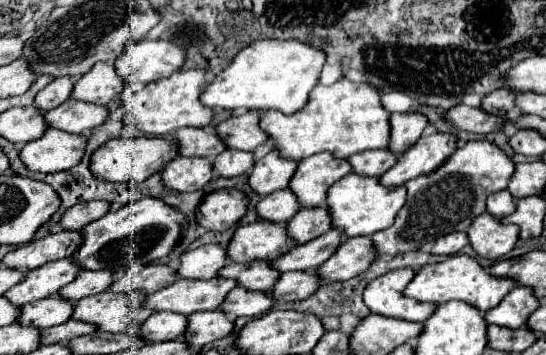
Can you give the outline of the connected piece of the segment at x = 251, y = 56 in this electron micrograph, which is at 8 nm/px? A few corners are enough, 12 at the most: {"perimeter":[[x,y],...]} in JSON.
{"perimeter":[[254,41],[200,95],[210,109],[306,105],[326,55]]}

